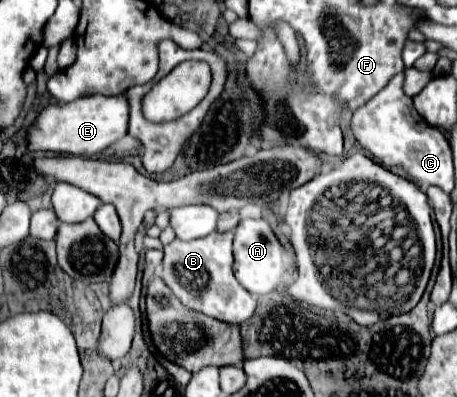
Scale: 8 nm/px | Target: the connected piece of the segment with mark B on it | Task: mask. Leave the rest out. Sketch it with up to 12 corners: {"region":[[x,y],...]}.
{"region":[[234,233],[174,239],[164,281],[190,309],[244,323],[256,297],[234,277]]}

